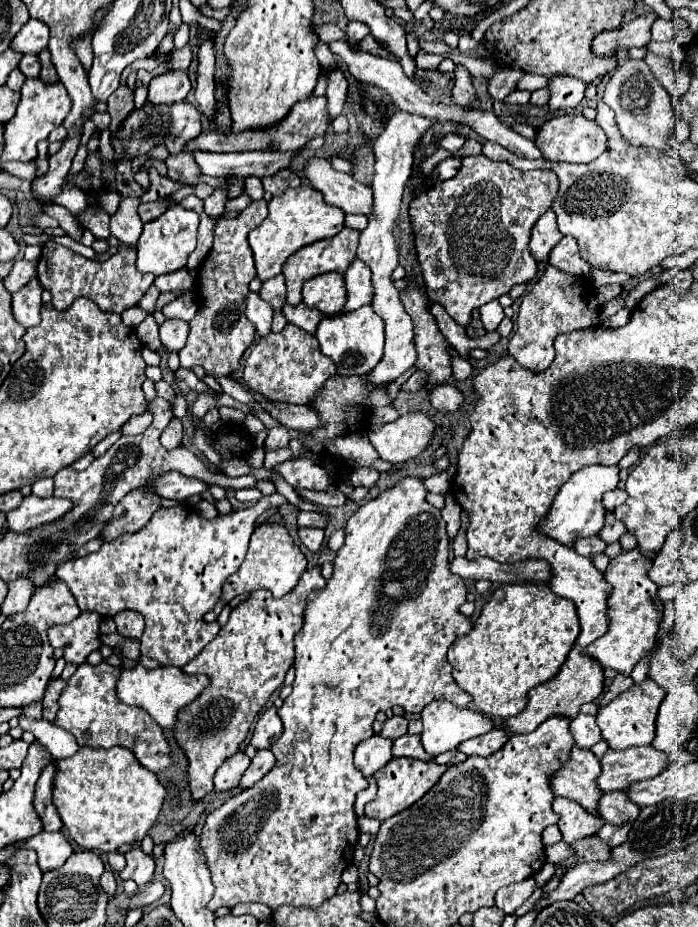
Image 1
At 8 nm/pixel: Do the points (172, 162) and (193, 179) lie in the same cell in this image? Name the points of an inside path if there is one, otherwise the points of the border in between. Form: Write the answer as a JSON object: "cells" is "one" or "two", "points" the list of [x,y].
{"cells":"one","points":[[185,166]]}

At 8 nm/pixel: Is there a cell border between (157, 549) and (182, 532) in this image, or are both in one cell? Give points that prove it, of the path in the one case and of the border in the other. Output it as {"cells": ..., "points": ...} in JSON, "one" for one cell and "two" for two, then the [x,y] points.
{"cells":"one","points":[[158,551]]}

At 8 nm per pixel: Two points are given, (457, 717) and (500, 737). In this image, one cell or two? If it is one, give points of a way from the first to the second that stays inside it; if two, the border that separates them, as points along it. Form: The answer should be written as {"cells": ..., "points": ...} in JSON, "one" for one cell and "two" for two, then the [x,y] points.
{"cells":"two","points":[[457,749],[459,744],[462,744],[465,740],[470,740],[475,738],[475,736],[482,736],[494,728]]}

